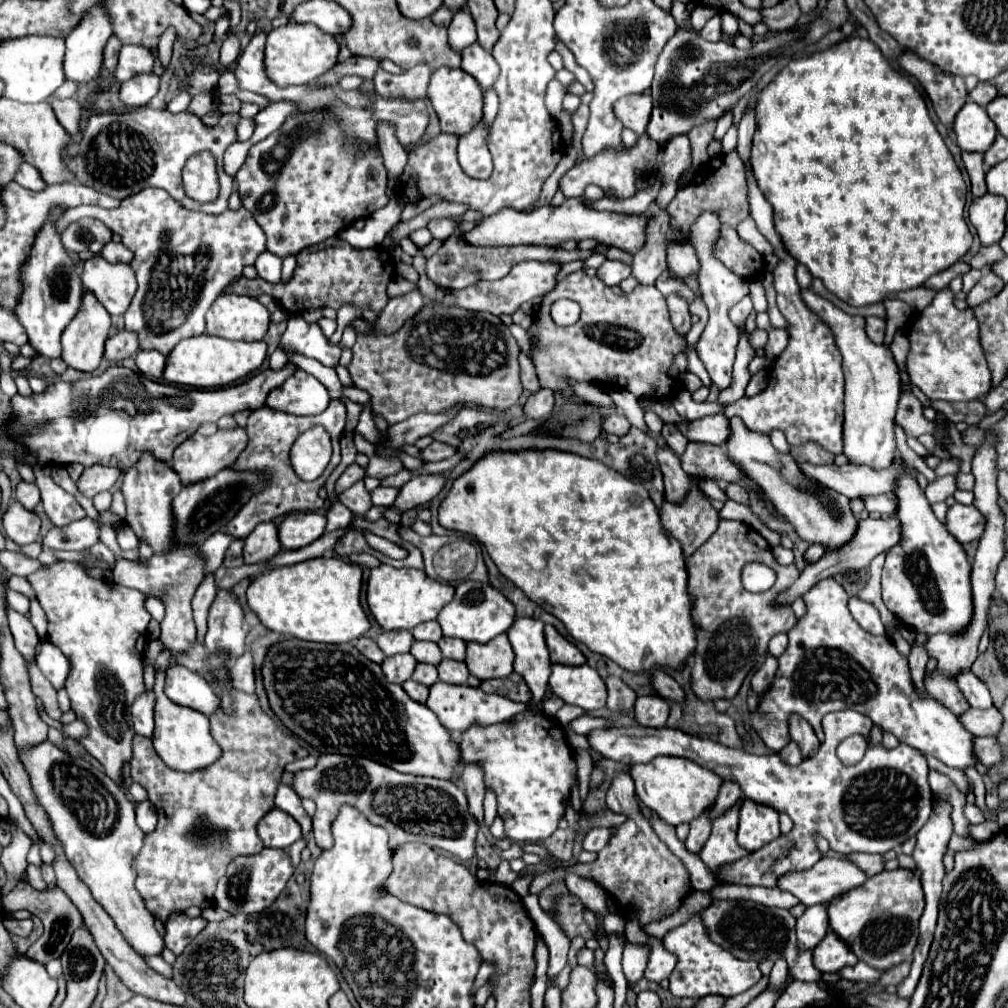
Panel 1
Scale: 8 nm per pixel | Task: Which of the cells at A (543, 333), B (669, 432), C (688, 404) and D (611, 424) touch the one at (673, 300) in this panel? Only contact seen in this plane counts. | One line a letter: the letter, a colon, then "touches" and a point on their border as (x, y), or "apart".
A: touches (670, 319)
B: apart
C: apart
D: apart

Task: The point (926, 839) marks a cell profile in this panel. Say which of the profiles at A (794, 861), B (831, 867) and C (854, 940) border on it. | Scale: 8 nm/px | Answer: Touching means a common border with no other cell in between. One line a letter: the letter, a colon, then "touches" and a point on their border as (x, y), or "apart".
A: touches (926, 822)
B: apart
C: touches (920, 917)

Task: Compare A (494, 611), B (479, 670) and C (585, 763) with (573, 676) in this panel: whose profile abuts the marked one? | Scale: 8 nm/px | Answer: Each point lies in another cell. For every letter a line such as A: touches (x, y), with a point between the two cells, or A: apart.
A: apart
B: apart
C: apart

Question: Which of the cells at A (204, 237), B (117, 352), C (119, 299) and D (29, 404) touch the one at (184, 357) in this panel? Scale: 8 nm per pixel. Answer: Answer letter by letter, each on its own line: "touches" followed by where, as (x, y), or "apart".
A: touches (182, 340)
B: apart
C: apart
D: touches (195, 387)

